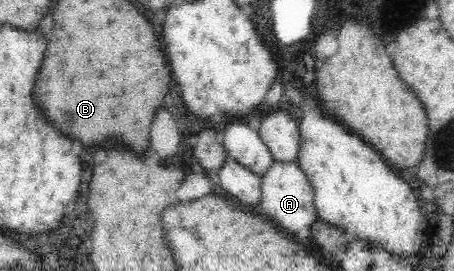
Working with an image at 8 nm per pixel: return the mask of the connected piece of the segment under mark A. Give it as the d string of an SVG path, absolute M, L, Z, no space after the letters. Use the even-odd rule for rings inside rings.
M273 161L272 167L261 178L261 201L258 208L264 217L271 218L276 226L288 231L292 237L306 237L317 219L314 197L314 189L299 168L298 162Z

